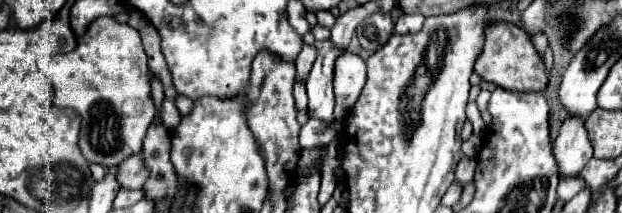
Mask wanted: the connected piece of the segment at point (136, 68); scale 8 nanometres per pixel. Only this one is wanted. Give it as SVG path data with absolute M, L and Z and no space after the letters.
M99 17L77 39L75 51L53 55L43 71L51 77L55 89L53 103L75 109L81 115L79 149L89 163L111 167L141 151L155 107L147 77L147 55L137 29L119 23L115 17Z

